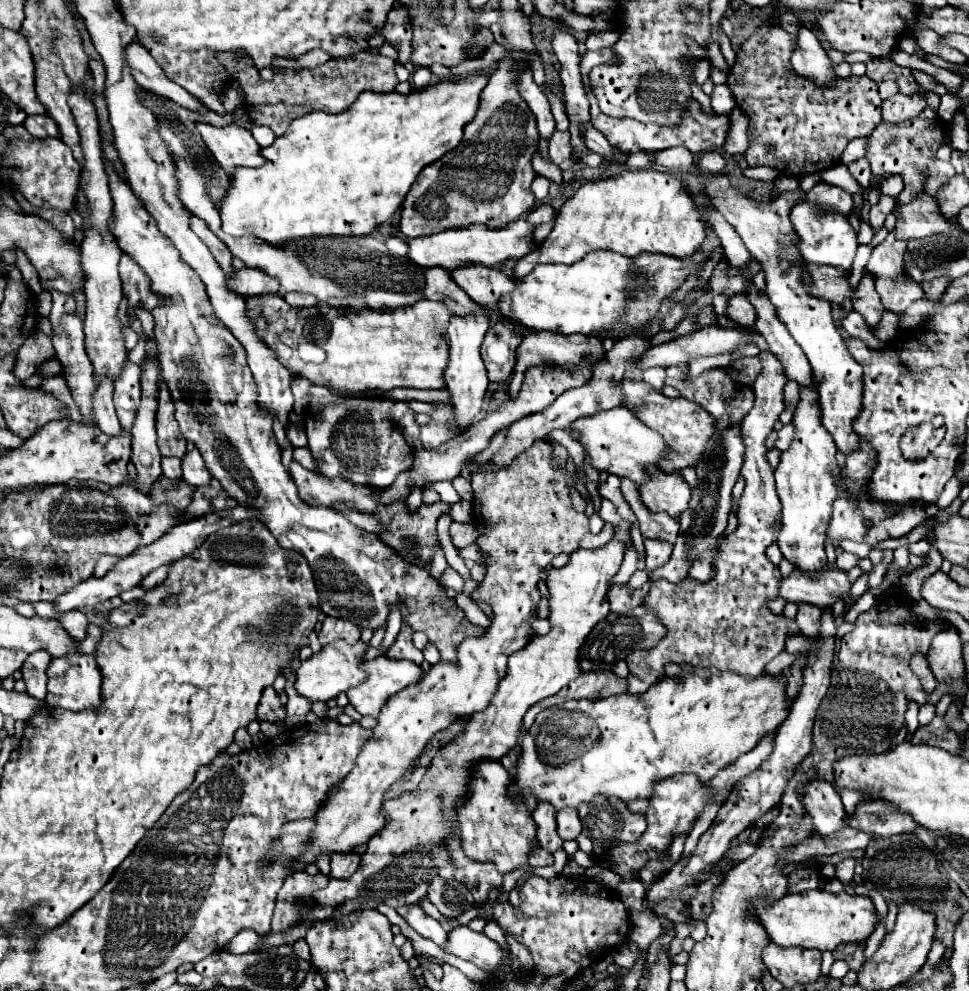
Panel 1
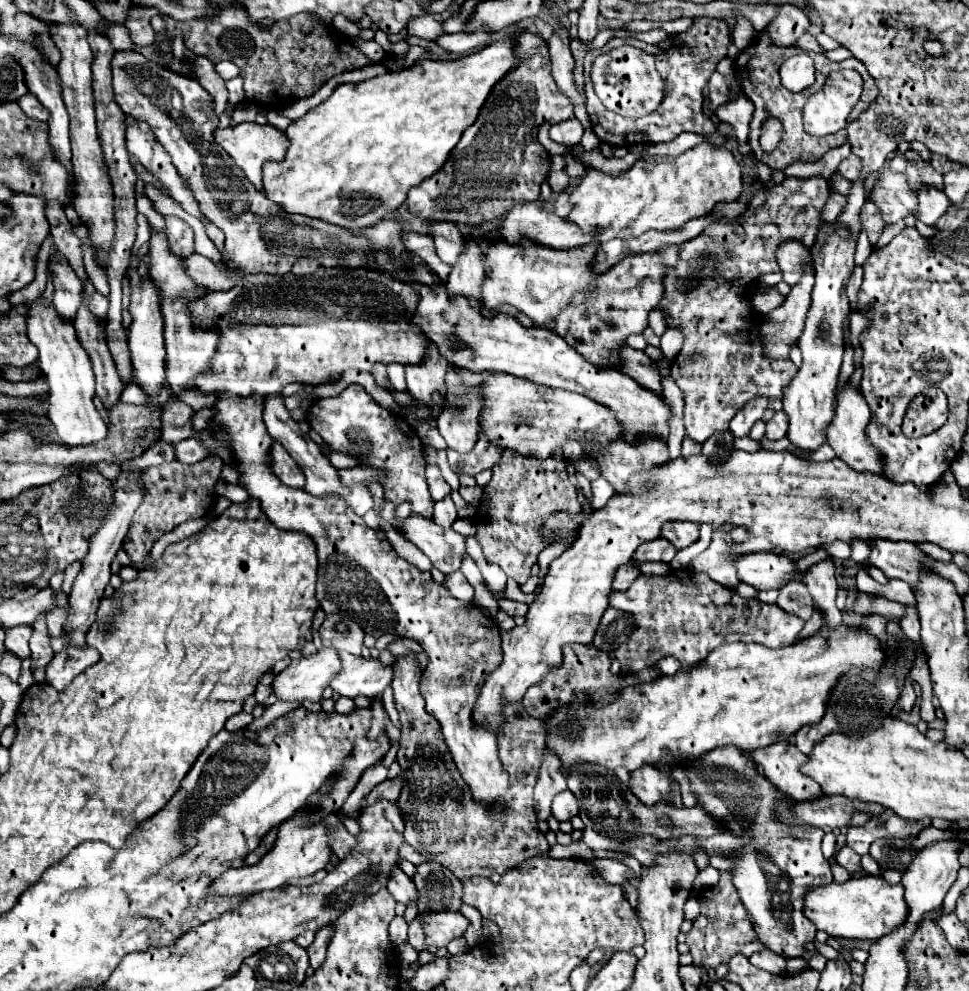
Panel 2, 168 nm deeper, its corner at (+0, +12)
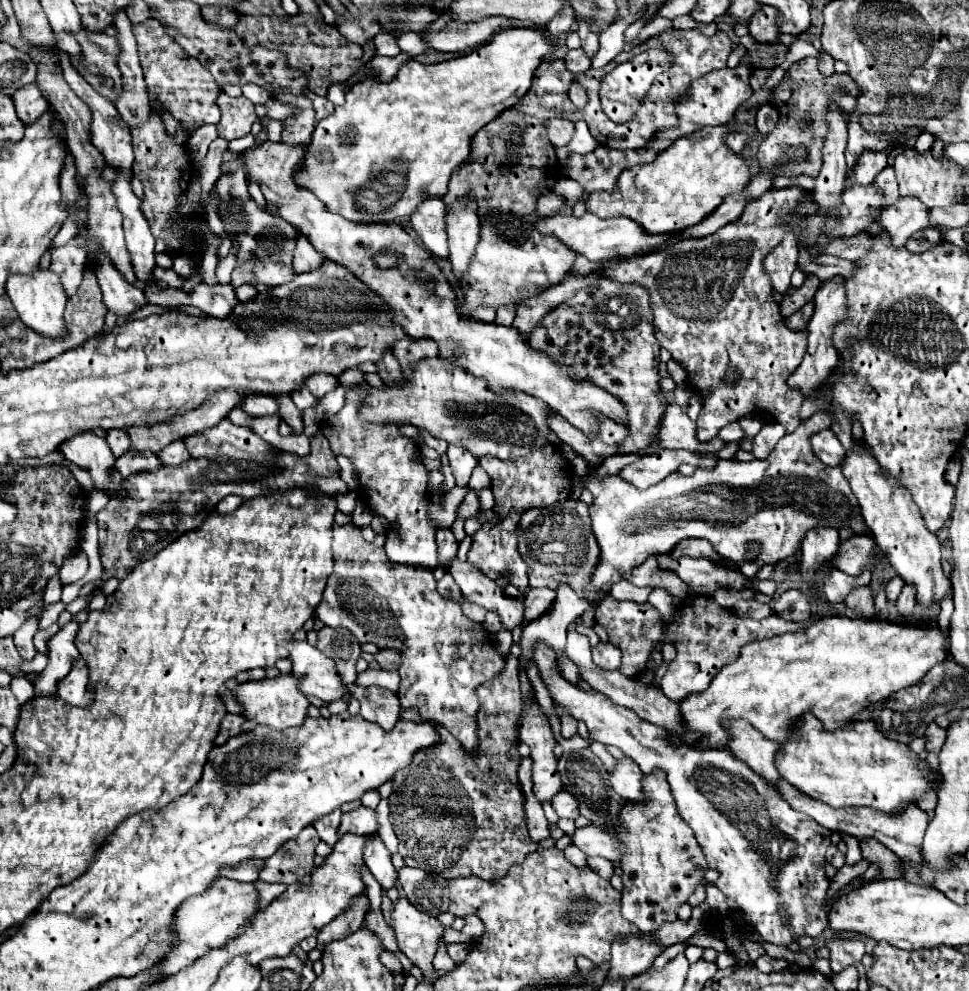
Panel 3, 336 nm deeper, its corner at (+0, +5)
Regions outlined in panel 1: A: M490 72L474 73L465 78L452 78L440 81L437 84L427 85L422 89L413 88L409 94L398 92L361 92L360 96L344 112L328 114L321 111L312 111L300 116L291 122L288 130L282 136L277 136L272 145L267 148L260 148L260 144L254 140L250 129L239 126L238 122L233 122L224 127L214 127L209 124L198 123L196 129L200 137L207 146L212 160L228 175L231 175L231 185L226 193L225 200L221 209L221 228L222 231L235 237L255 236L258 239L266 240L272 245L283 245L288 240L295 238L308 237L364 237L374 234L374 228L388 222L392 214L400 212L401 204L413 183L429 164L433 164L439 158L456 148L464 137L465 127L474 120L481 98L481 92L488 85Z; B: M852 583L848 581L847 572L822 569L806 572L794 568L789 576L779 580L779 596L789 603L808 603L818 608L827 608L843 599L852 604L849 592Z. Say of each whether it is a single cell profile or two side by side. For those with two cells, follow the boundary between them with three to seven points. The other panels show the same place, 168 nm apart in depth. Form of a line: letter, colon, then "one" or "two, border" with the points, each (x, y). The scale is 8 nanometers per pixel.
A: two, border (261, 148), (260, 152), (264, 159), (261, 165), (257, 167), (240, 166), (231, 175)
B: one

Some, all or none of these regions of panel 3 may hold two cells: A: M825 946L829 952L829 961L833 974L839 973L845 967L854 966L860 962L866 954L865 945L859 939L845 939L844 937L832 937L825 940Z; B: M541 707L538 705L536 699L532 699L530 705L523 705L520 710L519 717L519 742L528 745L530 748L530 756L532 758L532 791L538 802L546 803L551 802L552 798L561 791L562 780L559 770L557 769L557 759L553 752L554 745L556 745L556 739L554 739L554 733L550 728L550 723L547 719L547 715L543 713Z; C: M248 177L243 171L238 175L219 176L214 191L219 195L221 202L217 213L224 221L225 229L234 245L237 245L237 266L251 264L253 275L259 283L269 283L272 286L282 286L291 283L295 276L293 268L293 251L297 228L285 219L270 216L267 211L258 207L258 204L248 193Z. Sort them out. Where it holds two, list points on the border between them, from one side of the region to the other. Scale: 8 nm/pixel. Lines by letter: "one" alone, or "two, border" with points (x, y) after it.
A: one
B: one
C: one

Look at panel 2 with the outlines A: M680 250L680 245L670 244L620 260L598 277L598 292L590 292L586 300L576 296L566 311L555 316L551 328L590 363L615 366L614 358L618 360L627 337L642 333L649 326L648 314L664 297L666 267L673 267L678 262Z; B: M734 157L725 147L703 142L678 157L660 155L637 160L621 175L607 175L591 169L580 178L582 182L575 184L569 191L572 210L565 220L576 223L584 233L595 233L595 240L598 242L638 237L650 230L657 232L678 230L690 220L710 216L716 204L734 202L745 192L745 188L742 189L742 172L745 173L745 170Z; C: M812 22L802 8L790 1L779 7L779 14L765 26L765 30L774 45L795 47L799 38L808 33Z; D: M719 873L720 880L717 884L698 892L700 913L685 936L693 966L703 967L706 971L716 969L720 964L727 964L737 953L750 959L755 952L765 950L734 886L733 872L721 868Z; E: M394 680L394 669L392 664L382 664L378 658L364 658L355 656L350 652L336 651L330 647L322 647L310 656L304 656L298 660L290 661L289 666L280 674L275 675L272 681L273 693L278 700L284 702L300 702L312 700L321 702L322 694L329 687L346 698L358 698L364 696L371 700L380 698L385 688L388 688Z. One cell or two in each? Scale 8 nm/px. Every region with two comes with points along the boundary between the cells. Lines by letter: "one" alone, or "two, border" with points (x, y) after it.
A: one
B: one
C: one
D: one
E: two, border (339, 651), (338, 658), (341, 667), (329, 684)

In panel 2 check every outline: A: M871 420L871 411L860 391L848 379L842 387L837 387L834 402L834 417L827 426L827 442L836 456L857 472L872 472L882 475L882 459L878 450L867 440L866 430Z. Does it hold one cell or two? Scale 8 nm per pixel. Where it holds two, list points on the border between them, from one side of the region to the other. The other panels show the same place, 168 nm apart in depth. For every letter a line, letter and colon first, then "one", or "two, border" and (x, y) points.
A: one

